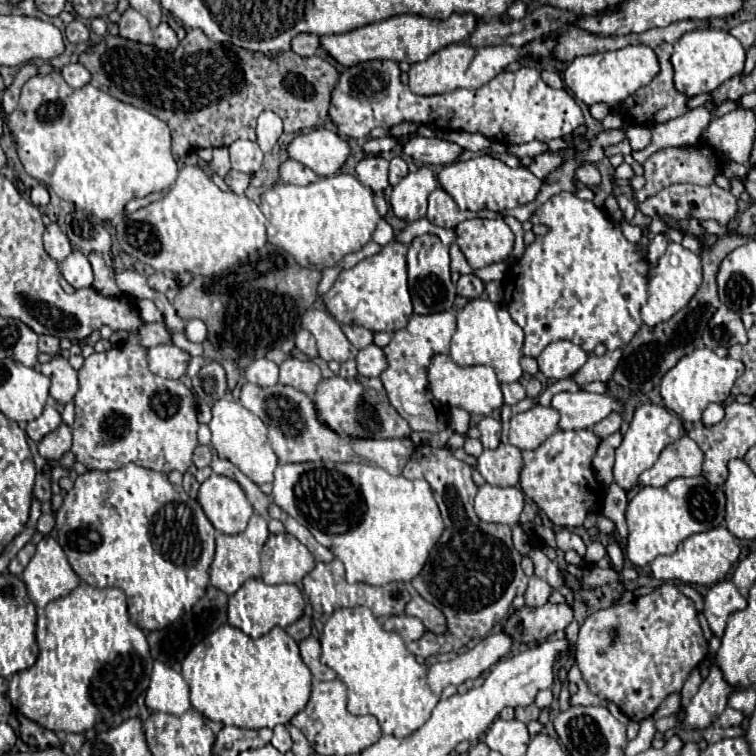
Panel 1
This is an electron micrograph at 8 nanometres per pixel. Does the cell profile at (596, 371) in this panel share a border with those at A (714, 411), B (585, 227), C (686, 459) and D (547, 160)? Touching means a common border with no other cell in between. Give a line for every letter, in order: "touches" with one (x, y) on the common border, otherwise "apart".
A: apart
B: touches (615, 349)
C: apart
D: apart

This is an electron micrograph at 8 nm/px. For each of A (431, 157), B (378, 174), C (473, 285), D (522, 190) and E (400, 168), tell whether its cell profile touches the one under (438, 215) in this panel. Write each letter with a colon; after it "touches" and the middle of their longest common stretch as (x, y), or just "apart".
A: apart
B: apart
C: apart
D: touches (451, 196)
E: apart

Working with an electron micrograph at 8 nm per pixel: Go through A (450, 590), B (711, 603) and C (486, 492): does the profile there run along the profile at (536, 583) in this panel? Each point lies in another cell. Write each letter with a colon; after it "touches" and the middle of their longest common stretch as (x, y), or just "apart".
A: touches (527, 586)
B: apart
C: apart

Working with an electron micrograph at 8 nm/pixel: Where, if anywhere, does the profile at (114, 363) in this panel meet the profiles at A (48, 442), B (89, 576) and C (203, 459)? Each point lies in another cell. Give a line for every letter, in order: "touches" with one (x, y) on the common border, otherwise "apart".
A: touches (72, 437)
B: touches (128, 464)
C: touches (193, 453)

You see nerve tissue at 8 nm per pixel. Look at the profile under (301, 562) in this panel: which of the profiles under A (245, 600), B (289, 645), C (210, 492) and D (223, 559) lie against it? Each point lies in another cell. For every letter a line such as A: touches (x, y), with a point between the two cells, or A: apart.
A: touches (277, 584)
B: apart
C: apart
D: touches (260, 555)

